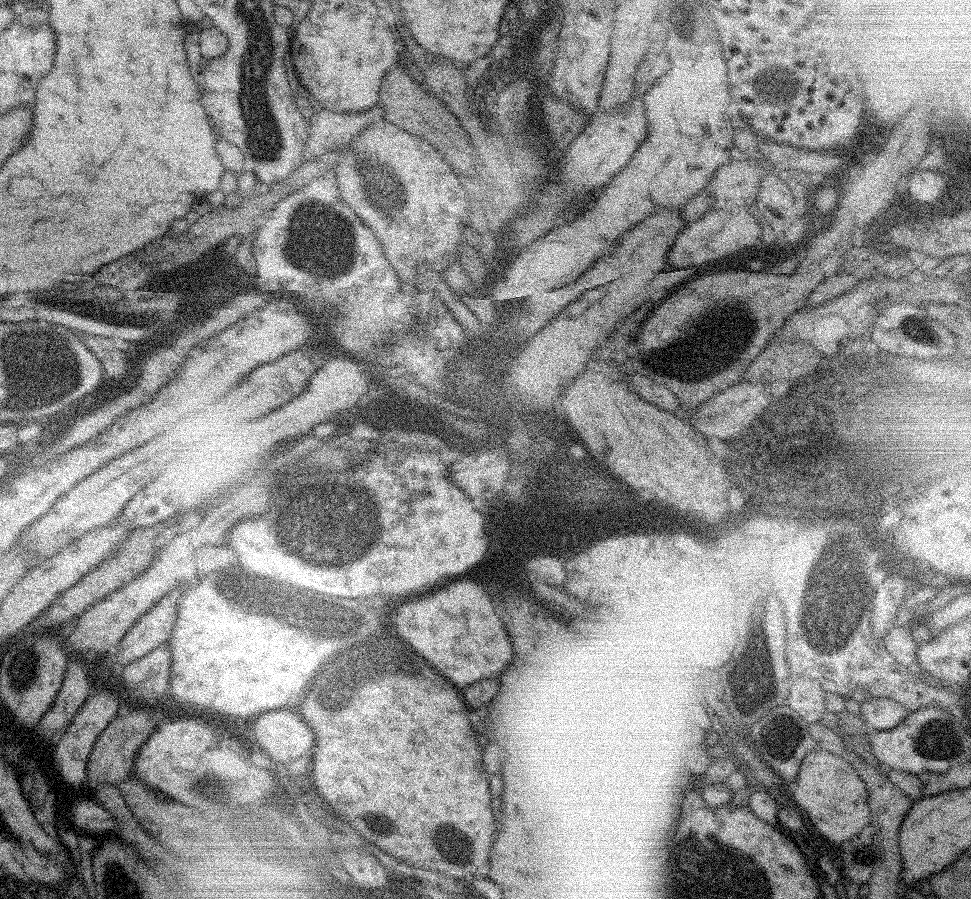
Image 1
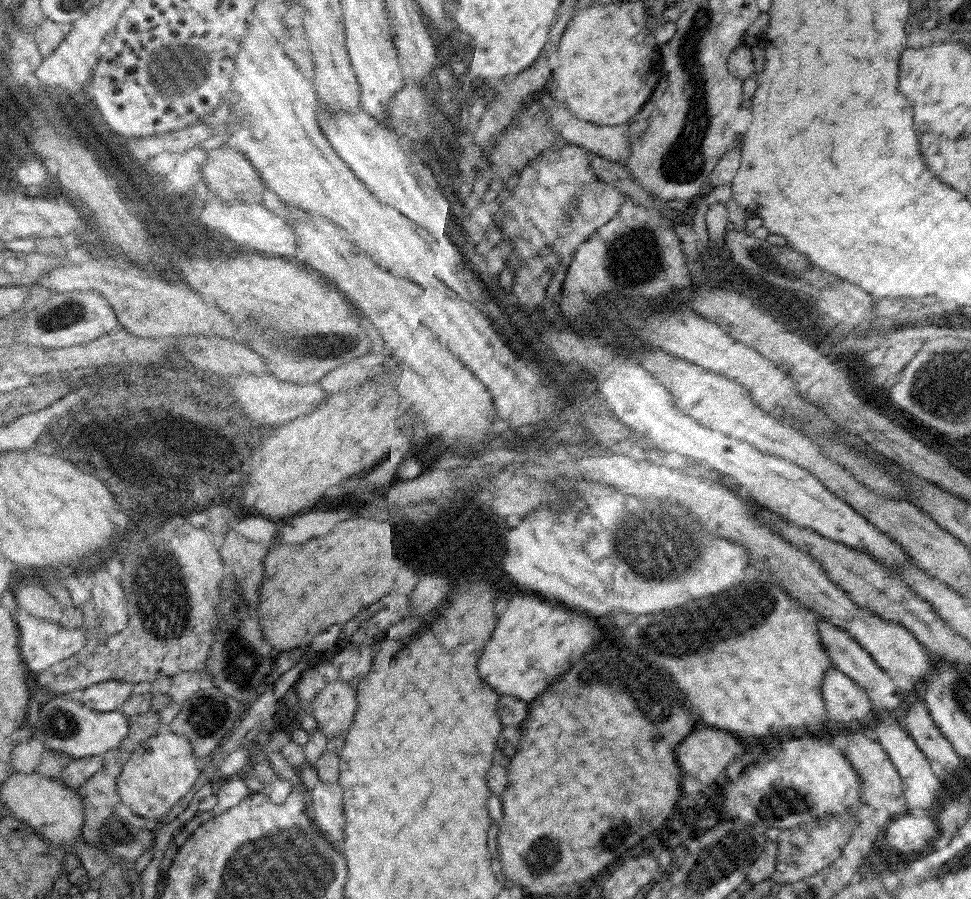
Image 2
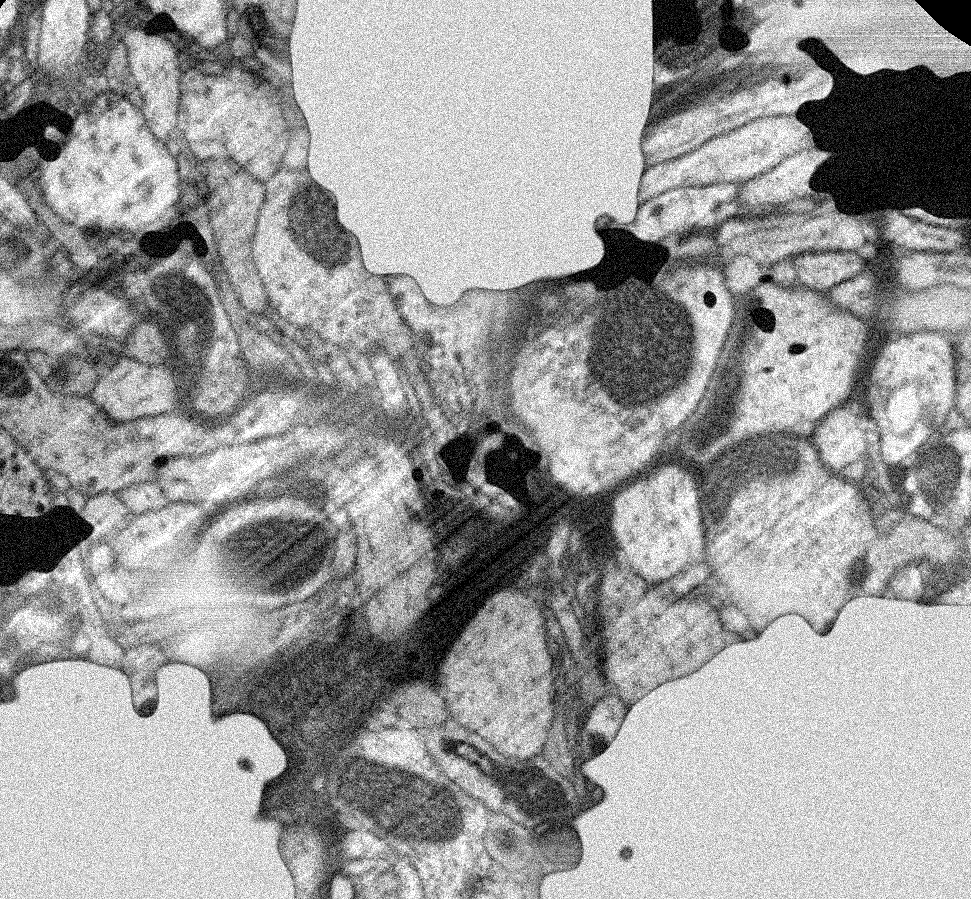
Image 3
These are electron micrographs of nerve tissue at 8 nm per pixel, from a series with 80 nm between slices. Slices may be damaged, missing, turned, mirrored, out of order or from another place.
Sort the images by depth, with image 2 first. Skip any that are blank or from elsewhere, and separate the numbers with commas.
2, 1, 3

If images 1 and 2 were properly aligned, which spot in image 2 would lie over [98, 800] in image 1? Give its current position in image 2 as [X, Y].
[887, 817]

